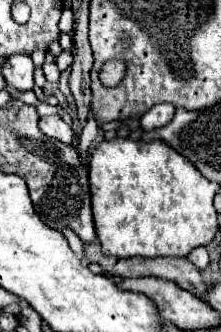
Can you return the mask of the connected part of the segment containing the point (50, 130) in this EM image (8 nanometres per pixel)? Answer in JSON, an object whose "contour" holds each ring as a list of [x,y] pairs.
{"contour":[[[59,114],[39,118],[39,128],[41,128],[41,132],[45,136],[57,138],[57,140],[61,140],[65,144],[71,144],[73,142],[73,130],[71,130],[71,126]]]}

